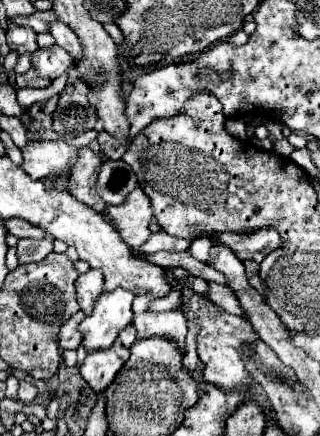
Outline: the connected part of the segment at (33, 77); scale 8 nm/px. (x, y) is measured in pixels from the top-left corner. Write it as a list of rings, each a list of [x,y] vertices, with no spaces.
[[[30,68],[26,74],[22,74],[22,76],[16,78],[16,88],[46,88],[46,86],[50,86],[50,82],[52,82],[52,80],[40,78],[40,76],[36,74],[36,70]]]

